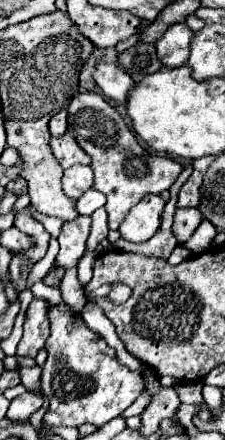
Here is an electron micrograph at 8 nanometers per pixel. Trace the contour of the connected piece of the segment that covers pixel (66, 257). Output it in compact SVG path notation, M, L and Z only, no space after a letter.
M80 215L73 222L65 222L59 234L61 250L57 254L57 262L63 268L71 268L78 264L86 250L87 239L90 233L92 219L87 215Z

